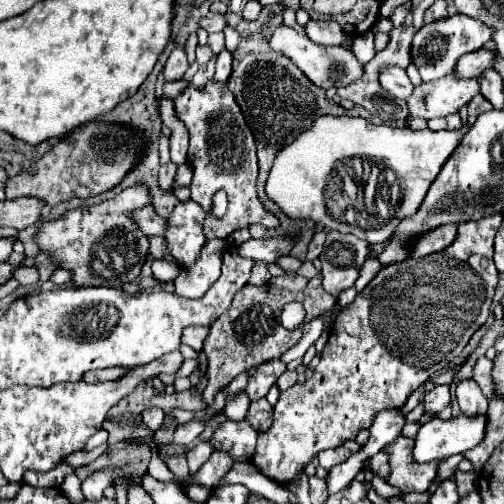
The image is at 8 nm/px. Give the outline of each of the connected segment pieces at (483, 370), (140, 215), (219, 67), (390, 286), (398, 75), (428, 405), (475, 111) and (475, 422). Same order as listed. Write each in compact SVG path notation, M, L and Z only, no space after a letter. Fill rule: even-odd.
M480 356L478 362L474 364L472 378L486 396L494 396L494 382L490 382L490 370L492 370L492 360L488 360L486 356Z
M144 206L144 208L140 208L140 210L134 210L134 212L130 214L130 218L132 218L134 224L136 224L144 234L148 234L148 236L154 236L154 234L162 236L164 230L166 230L166 220L162 220L162 218L152 210L152 206Z
M224 50L224 52L218 54L218 60L216 60L216 74L214 74L214 78L216 78L218 82L228 82L230 74L232 74L232 54L230 54L228 50Z
M492 214L480 222L464 222L458 226L458 238L446 250L426 258L408 258L406 262L382 268L374 276L364 292L338 314L312 378L308 378L302 386L294 384L280 394L280 400L274 406L274 424L268 432L258 434L258 448L252 458L252 464L262 474L280 484L292 480L320 450L338 448L346 440L354 440L360 430L370 428L378 412L402 408L416 388L426 384L432 374L440 374L440 370L448 368L448 364L462 354L464 346L486 322L492 308L498 284L492 254L494 234L500 224L502 214ZM388 326L392 326L392 362L388 362Z
M386 66L386 68L382 68L378 80L380 80L380 86L386 92L390 92L392 96L402 98L402 100L406 100L412 94L412 90L414 90L412 82L406 76L406 70L402 70L398 66Z
M436 386L424 396L424 412L438 416L450 404L450 400L452 400L450 386Z
M476 94L470 102L468 102L468 124L474 124L474 120L478 118L478 114L492 110L490 102L486 102L486 98L482 98L482 94Z
M434 418L420 426L414 448L412 448L412 460L414 462L432 462L442 460L452 454L462 454L464 450L470 450L470 446L476 446L482 442L482 434L486 430L486 418L450 418L440 420Z

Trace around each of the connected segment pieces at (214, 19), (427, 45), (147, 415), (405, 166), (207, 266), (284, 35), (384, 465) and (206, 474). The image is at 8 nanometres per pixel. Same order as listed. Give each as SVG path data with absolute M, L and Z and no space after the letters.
M208 12L206 16L200 18L198 26L204 28L206 32L222 32L224 26L226 26L226 20L224 20L222 14L212 14L212 12Z
M464 14L448 16L444 22L432 22L430 26L420 28L414 34L412 42L412 62L418 68L422 82L434 82L454 70L454 62L468 52L480 50L490 38L494 30L488 28L484 22L478 22L474 18L466 18Z
M152 407L143 411L143 421L153 432L162 428L164 424L164 412L158 407Z
M320 116L314 126L302 132L292 144L282 148L274 160L266 182L266 194L270 200L278 204L278 208L296 220L312 218L316 224L324 228L350 232L362 240L372 244L382 244L386 238L396 230L398 222L414 210L418 210L422 198L426 196L430 184L438 176L444 162L460 144L462 136L469 130L464 124L458 130L440 130L432 132L428 128L412 132L410 128L388 128L388 126L372 126L364 118L350 118L350 116Z
M206 242L198 262L190 268L184 268L174 280L176 294L182 298L200 298L212 286L214 278L218 278L222 268L222 250L226 250L228 242Z
M278 26L270 40L270 50L290 58L304 74L310 82L314 82L318 88L324 88L328 90L330 86L346 86L348 82L356 82L360 76L362 76L362 64L356 60L356 56L352 54L352 50L346 50L346 48L340 48L340 46L320 46L320 44L314 44L310 38L298 34L294 28L290 26Z
M383 451L377 453L370 459L370 468L374 474L381 476L387 481L390 472L388 455Z
M214 452L212 458L192 478L196 478L200 484L204 484L208 488L214 488L226 476L226 472L232 468L232 464L234 464L234 460L226 452Z

